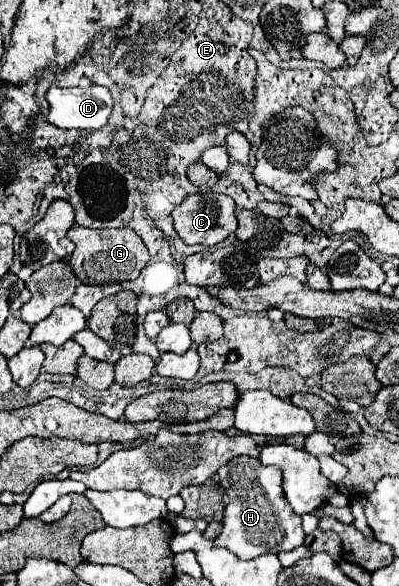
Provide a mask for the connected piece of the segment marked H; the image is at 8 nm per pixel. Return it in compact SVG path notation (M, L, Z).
M237 456L219 468L219 482L229 496L223 516L223 530L215 538L219 546L233 550L239 558L253 558L265 552L289 552L305 542L301 516L293 512L281 488L281 470L277 466L263 466L259 458Z

